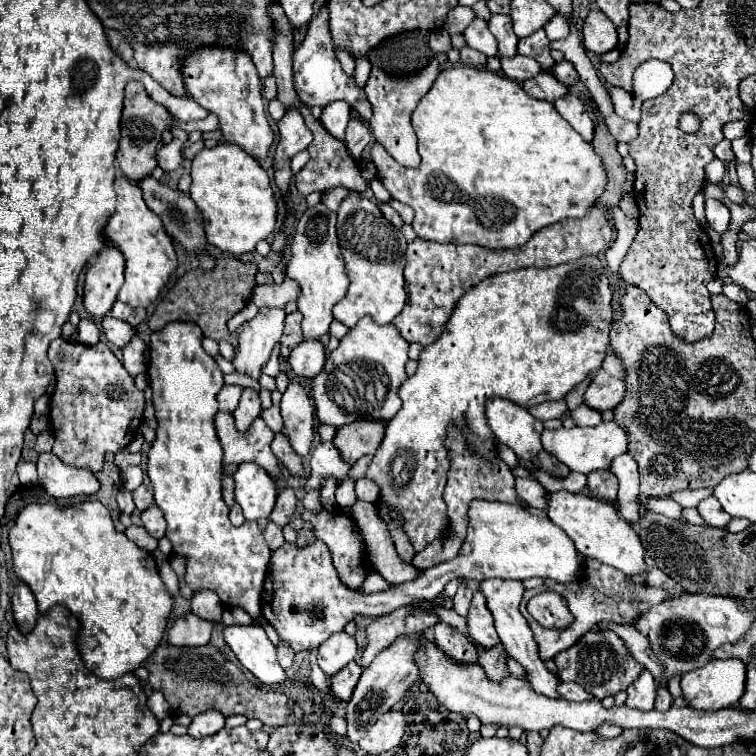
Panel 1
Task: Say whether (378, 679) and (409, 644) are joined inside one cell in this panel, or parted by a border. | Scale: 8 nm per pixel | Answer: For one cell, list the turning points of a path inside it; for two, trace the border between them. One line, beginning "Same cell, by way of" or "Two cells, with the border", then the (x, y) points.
Same cell, by way of (393, 664)

